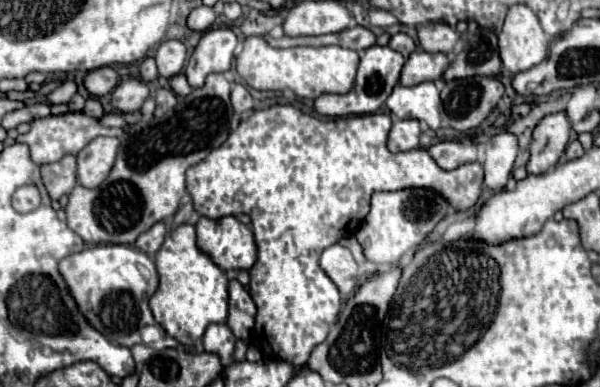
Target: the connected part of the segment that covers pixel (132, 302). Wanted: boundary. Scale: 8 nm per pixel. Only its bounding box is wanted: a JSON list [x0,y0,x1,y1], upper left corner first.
[58,244,158,347]

